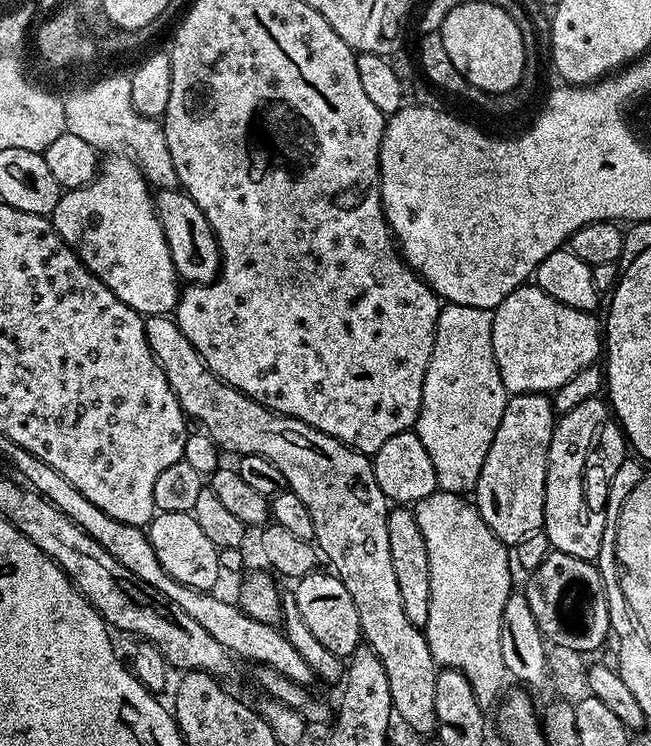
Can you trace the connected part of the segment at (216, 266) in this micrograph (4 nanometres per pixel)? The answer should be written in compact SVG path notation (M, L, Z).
M183 190L157 191L154 196L154 203L156 206L156 217L160 219L160 225L164 231L164 241L170 250L170 258L176 267L177 277L181 281L188 280L184 282L187 282L189 285L211 284L220 274L220 243L216 241L216 235L206 218L206 214L202 214L202 210L198 210L196 203Z

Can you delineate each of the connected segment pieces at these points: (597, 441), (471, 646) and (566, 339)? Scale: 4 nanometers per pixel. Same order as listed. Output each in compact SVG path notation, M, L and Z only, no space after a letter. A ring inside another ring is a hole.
M603 399L581 402L557 419L548 451L542 529L555 551L595 561L598 550L602 550L608 487L614 478L614 470L618 470L625 459L626 437L611 407Z
M437 490L426 498L417 500L414 505L419 529L426 538L426 554L430 554L430 610L428 623L424 625L422 631L437 665L457 668L466 674L476 696L481 702L488 702L500 691L501 693L505 691L506 669L502 658L500 625L504 618L508 596L514 591L512 584L514 564L510 559L509 549L493 534L490 526L486 526L475 503L468 501L467 504L464 500L467 499L461 493Z
M535 283L515 288L492 312L492 349L508 393L551 394L570 382L578 370L597 363L596 355L602 352L602 324L596 318L550 298Z

